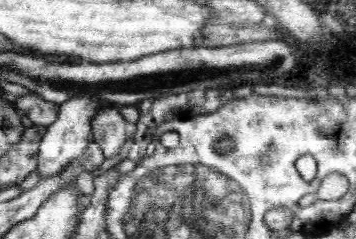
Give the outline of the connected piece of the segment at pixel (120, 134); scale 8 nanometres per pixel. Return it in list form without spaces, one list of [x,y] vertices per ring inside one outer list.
[[[105,105],[92,120],[90,138],[102,148],[105,157],[114,157],[127,140],[127,121],[114,105]]]

